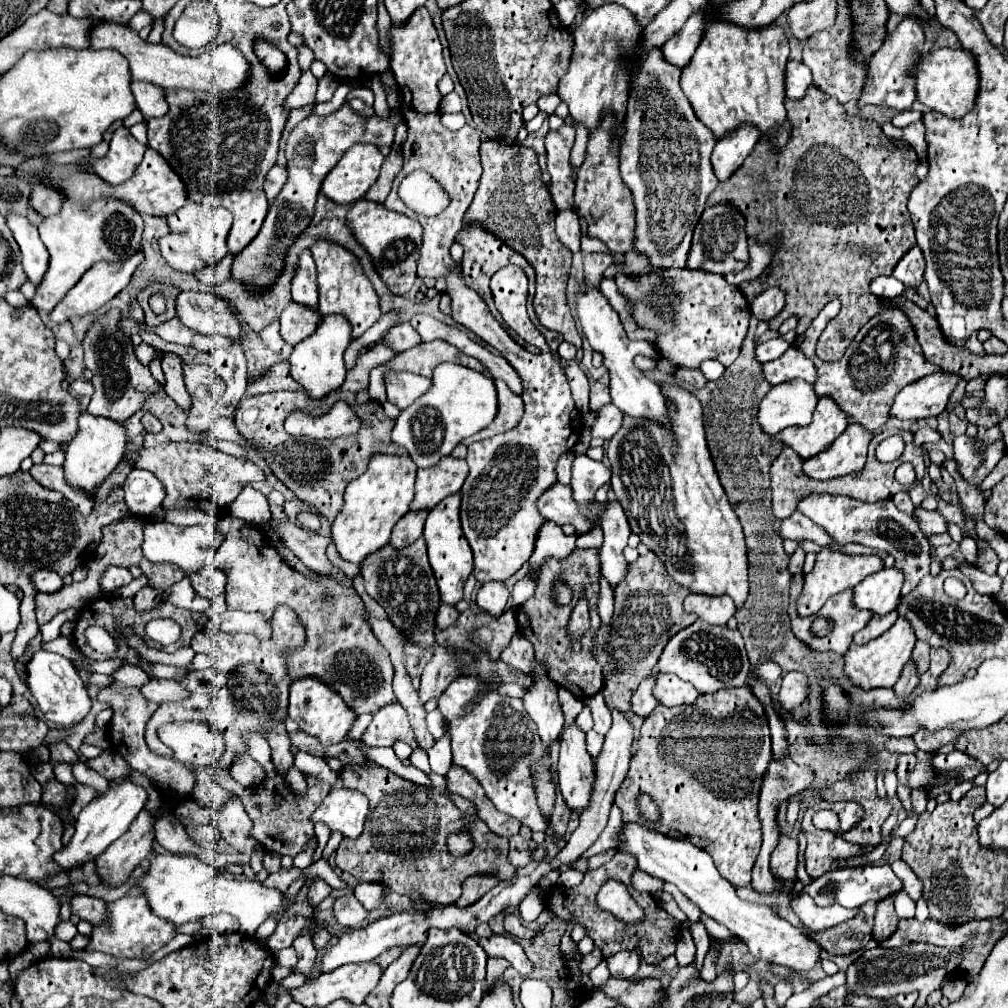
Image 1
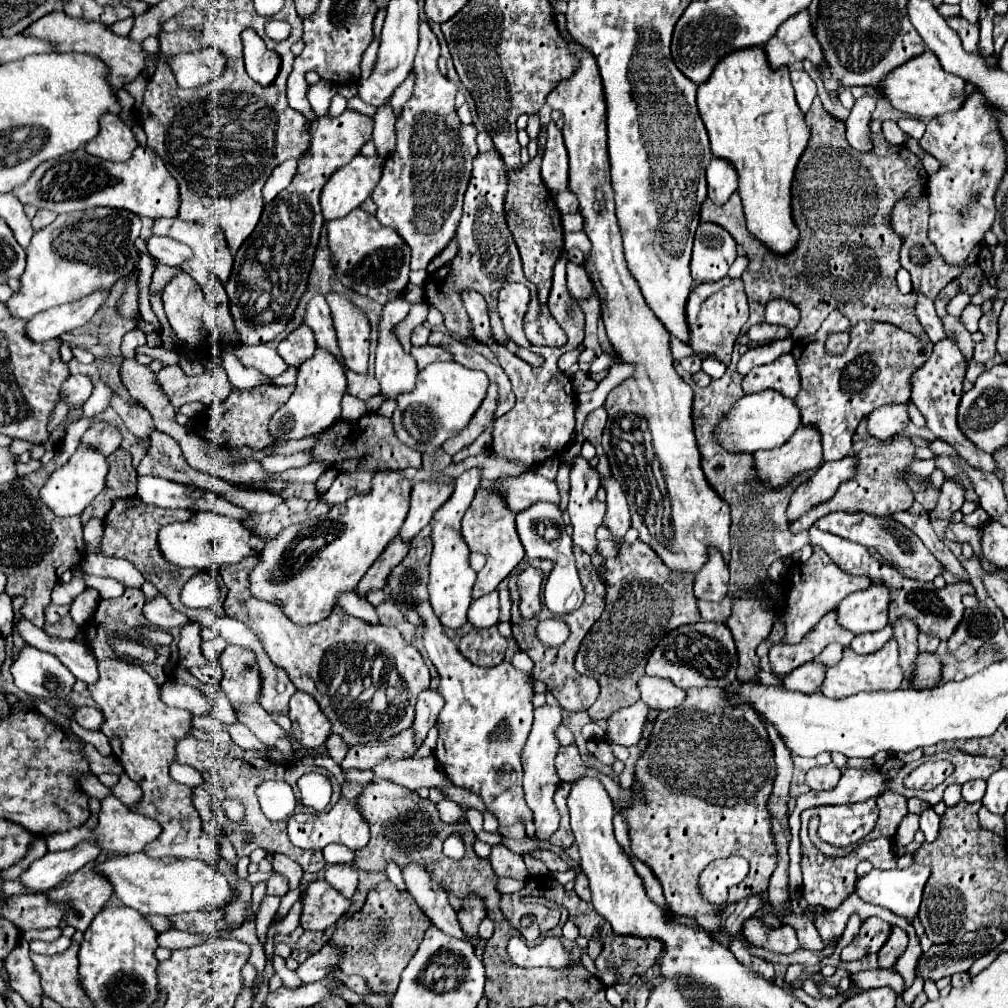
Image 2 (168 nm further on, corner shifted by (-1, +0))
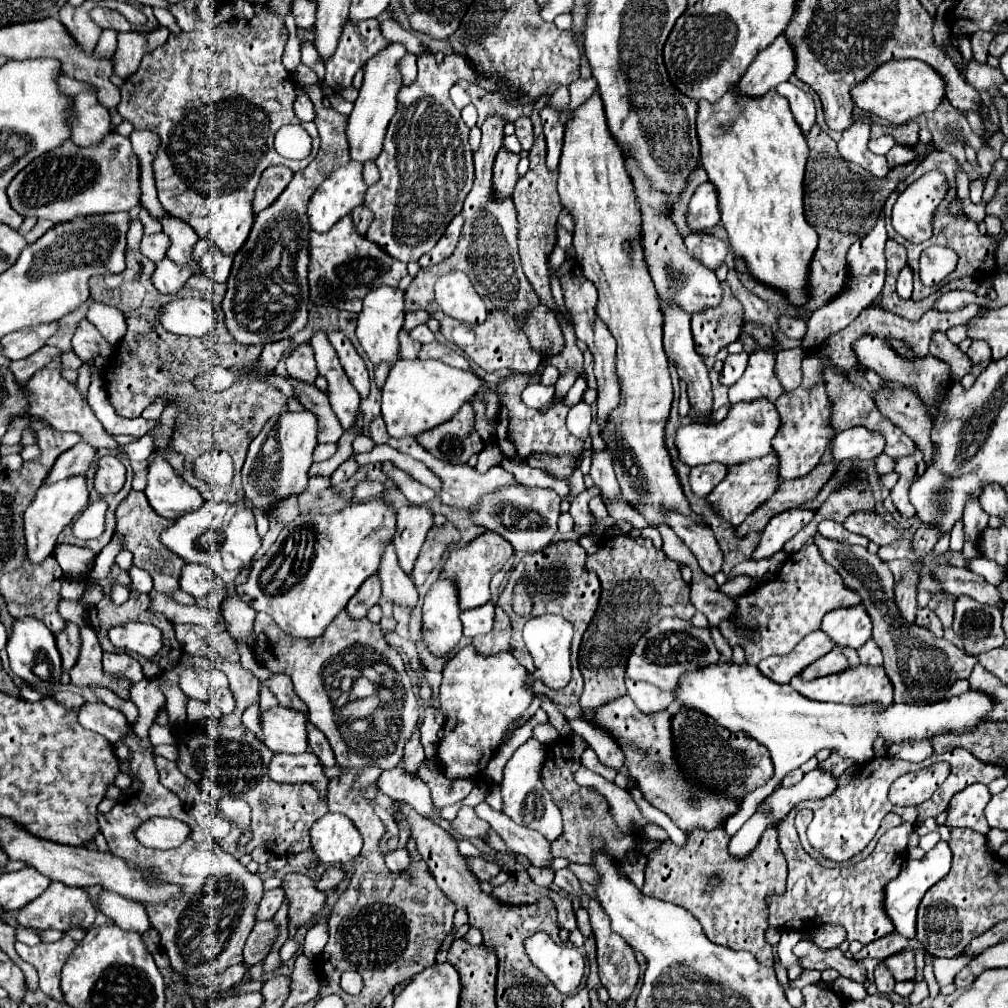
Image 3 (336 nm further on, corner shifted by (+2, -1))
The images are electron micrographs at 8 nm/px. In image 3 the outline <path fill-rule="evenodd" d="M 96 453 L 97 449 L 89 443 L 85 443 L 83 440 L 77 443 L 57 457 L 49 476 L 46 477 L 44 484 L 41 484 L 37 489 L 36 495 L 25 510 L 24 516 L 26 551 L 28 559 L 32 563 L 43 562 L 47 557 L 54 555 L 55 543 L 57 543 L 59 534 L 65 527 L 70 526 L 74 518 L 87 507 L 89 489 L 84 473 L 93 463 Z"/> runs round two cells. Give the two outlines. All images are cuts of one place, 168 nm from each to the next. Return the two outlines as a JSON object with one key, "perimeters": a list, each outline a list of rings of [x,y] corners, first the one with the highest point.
{"perimeters":[[[[82,440],[80,443],[77,443],[74,447],[71,447],[71,449],[57,457],[44,484],[66,479],[66,477],[73,477],[73,475],[86,473],[89,466],[93,463],[93,458],[95,458],[96,453],[96,448],[93,448],[92,445]]],[[[85,474],[73,475],[73,477],[39,486],[24,516],[26,551],[32,563],[43,562],[47,557],[54,555],[55,543],[57,543],[59,534],[65,527],[70,526],[74,518],[87,507],[89,500],[87,487]]]]}

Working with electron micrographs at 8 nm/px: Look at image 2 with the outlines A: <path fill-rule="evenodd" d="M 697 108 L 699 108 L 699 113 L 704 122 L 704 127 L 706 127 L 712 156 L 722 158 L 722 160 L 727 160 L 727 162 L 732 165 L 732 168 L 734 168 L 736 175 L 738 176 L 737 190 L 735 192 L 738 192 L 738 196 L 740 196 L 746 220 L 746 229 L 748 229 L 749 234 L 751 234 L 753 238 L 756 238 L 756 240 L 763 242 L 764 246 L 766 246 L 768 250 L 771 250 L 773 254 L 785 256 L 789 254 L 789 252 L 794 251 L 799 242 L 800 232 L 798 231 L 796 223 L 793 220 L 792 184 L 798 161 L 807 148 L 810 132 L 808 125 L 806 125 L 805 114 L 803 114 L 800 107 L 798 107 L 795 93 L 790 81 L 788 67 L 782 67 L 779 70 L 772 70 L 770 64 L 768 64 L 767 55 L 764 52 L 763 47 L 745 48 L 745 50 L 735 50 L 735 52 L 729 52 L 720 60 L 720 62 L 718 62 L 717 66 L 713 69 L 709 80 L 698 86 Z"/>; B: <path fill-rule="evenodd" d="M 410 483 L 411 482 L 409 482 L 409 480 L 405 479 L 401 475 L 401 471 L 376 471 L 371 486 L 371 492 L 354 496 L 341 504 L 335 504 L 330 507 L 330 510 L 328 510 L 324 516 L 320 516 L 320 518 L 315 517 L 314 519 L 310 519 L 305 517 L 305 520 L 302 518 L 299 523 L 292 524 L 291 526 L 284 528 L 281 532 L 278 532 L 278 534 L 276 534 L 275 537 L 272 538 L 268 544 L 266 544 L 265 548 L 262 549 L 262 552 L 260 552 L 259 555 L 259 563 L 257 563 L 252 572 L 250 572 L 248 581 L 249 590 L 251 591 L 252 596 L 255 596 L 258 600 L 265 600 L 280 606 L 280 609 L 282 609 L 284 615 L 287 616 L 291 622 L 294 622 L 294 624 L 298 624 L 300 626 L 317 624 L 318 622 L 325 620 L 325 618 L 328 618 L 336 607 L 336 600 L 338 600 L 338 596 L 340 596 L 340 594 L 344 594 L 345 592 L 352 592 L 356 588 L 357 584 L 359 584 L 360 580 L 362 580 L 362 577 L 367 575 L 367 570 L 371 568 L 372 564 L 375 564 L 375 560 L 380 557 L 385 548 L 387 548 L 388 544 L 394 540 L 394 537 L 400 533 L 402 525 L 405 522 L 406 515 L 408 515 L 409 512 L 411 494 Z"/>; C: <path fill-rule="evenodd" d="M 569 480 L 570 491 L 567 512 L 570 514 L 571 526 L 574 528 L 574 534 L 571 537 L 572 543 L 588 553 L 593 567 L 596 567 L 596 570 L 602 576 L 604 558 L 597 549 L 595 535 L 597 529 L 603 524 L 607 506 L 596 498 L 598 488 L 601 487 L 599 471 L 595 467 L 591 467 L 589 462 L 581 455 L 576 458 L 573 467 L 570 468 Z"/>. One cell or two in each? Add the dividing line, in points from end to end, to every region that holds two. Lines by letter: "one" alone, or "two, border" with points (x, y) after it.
A: one
B: one
C: one

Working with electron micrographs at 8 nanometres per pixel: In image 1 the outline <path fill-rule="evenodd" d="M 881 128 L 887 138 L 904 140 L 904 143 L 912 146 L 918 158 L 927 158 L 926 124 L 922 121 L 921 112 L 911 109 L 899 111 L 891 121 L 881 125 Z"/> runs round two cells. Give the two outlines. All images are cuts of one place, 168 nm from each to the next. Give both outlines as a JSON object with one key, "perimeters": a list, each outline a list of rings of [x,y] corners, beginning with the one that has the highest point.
{"perimeters":[[[[910,109],[904,112],[897,112],[895,117],[893,117],[890,122],[892,122],[892,124],[896,127],[905,127],[915,121],[922,121],[922,114],[917,110]]],[[[888,121],[881,125],[881,128],[887,138],[904,140],[904,143],[912,146],[918,158],[921,158],[921,160],[927,158],[926,124],[923,121],[915,121],[905,127],[896,127],[892,122]]]]}

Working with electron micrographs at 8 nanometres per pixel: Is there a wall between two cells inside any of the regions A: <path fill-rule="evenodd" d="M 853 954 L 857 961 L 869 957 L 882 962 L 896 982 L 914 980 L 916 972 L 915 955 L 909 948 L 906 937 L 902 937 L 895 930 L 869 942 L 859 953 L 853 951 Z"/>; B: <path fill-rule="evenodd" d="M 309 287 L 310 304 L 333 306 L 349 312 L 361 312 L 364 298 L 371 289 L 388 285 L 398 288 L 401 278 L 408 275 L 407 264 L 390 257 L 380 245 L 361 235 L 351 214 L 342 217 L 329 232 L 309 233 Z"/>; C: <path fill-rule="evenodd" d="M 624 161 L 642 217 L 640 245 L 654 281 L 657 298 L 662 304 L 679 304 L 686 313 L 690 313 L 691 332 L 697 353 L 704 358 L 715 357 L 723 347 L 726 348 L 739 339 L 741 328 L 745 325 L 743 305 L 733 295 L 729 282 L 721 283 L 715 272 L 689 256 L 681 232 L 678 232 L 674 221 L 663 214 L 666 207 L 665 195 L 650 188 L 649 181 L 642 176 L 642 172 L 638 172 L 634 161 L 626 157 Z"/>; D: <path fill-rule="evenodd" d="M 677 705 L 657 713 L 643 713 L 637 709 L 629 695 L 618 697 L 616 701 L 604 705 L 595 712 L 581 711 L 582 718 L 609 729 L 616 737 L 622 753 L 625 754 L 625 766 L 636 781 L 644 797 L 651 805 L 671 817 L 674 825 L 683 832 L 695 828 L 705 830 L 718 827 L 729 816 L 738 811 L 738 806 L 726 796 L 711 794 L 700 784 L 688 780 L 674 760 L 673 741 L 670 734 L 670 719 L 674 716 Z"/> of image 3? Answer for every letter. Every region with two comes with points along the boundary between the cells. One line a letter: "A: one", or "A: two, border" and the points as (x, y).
A: two, border (908, 948), (894, 952), (881, 961)
B: one
C: two, border (722, 283), (720, 301), (716, 305), (697, 309), (691, 315)
D: one

